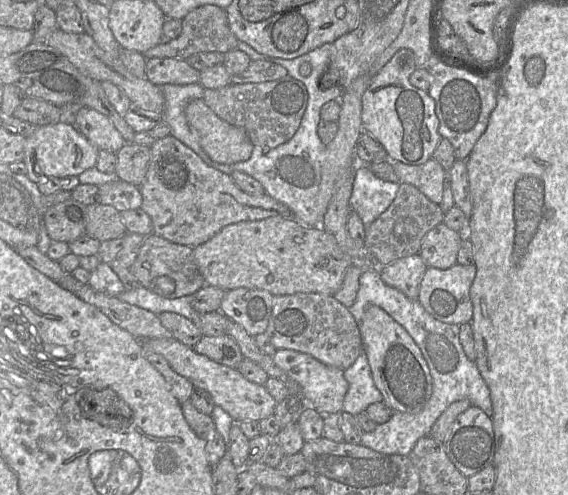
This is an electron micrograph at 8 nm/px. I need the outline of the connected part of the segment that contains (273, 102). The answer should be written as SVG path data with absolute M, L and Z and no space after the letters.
M286 75L273 81L205 89L202 100L219 118L243 128L253 146L270 150L286 143L296 133L307 106L308 93L302 82Z

